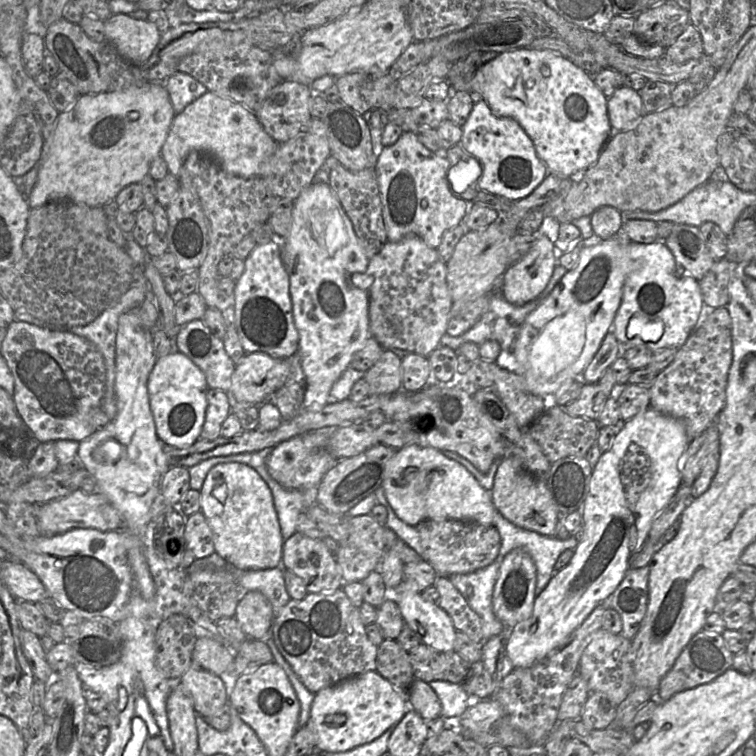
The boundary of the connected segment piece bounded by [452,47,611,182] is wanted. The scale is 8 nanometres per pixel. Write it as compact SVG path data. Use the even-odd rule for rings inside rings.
M523 47L497 54L496 57L486 63L483 63L477 69L467 85L455 87L452 91L467 91L470 93L474 103L483 99L488 103L495 115L500 117L510 117L516 120L532 140L537 156L546 166L548 173L552 173L560 178L570 178L572 182L577 182L579 180L579 175L596 163L601 151L609 140L611 125L607 114L607 97L595 85L594 77L587 75L582 69L574 65L568 59L564 58L558 52Z

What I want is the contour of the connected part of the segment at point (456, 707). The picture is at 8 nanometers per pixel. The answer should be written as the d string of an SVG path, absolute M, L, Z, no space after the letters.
M438 680L428 684L439 697L441 716L450 722L461 717L470 704L481 700L481 698L469 695L462 684Z

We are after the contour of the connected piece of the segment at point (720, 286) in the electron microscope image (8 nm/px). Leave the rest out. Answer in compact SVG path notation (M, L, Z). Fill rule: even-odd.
M724 258L716 260L698 281L704 305L711 309L726 307L729 302L729 282L736 274L737 264Z

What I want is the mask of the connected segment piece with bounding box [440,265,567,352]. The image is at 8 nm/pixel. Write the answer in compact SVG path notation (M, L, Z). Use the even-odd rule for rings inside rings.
M557 265L546 288L542 291L542 293L540 293L540 295L536 299L521 306L513 305L504 298L504 296L501 293L502 289L502 278L501 278L499 290L496 290L491 294L488 309L481 316L479 321L468 331L466 331L460 336L453 337L448 334L444 334L440 339L440 346L447 346L456 351L458 350L460 345L462 345L465 342L474 342L475 344L480 345L486 340L496 340L501 346L501 351L512 352L514 342L517 338L518 332L526 316L543 302L543 300L552 292L552 290L560 282L560 280L566 273L567 270L564 267Z

